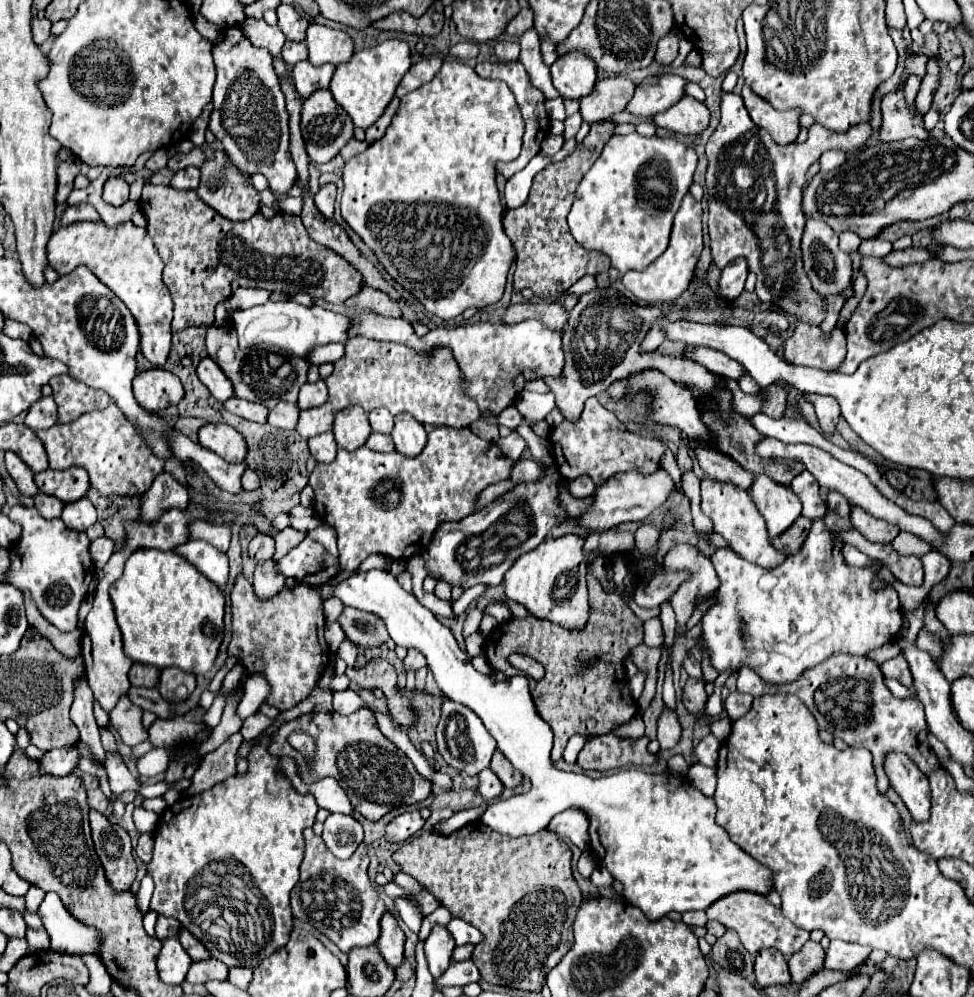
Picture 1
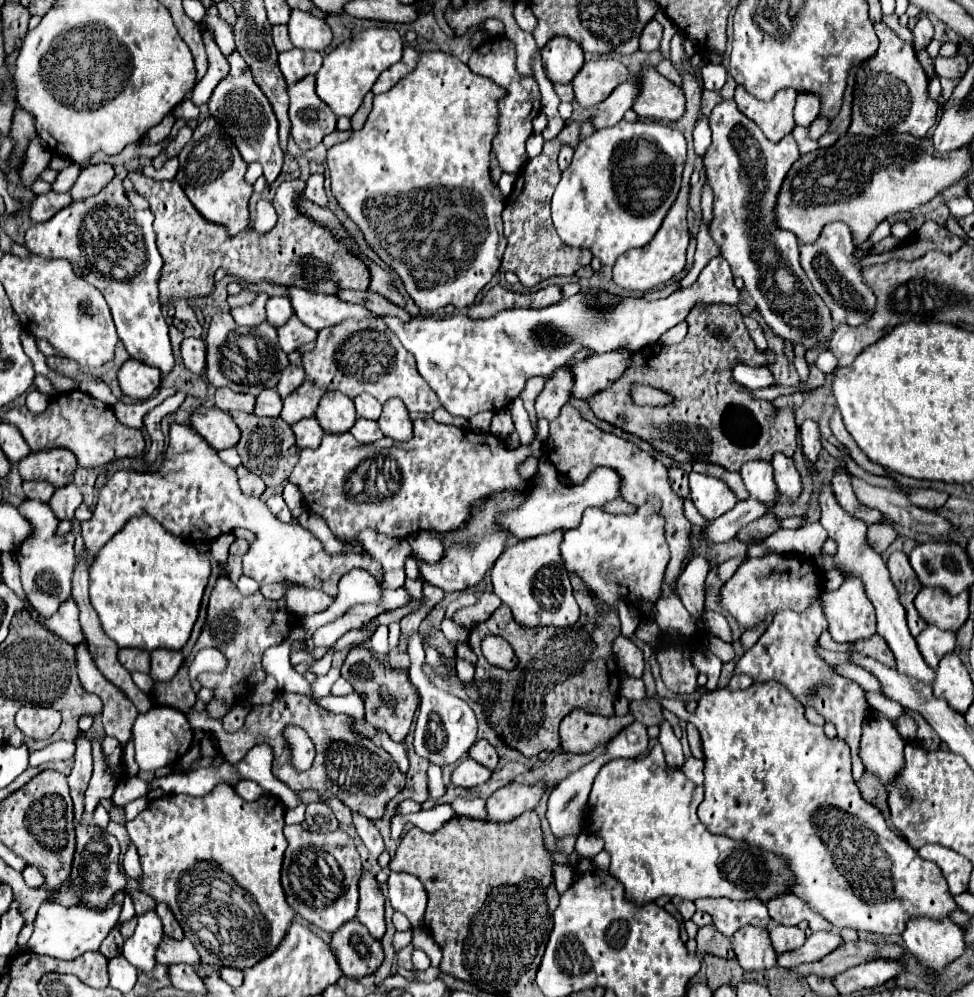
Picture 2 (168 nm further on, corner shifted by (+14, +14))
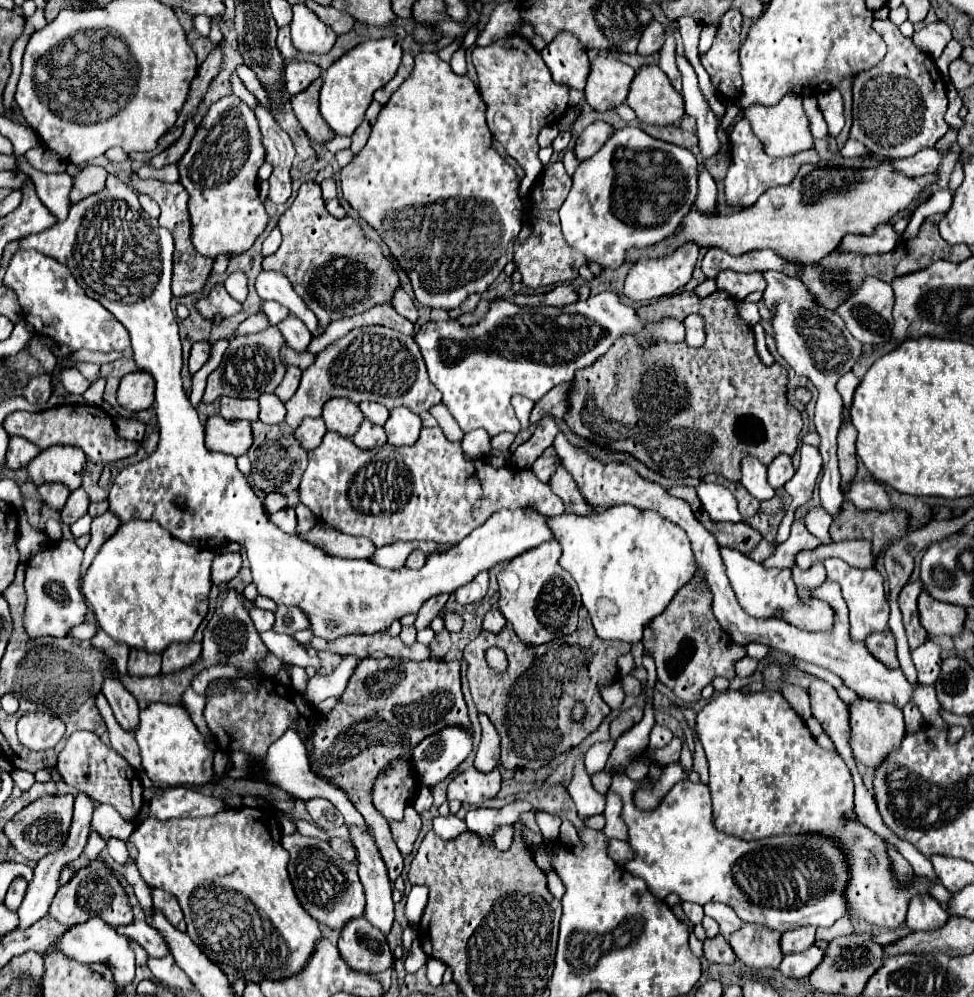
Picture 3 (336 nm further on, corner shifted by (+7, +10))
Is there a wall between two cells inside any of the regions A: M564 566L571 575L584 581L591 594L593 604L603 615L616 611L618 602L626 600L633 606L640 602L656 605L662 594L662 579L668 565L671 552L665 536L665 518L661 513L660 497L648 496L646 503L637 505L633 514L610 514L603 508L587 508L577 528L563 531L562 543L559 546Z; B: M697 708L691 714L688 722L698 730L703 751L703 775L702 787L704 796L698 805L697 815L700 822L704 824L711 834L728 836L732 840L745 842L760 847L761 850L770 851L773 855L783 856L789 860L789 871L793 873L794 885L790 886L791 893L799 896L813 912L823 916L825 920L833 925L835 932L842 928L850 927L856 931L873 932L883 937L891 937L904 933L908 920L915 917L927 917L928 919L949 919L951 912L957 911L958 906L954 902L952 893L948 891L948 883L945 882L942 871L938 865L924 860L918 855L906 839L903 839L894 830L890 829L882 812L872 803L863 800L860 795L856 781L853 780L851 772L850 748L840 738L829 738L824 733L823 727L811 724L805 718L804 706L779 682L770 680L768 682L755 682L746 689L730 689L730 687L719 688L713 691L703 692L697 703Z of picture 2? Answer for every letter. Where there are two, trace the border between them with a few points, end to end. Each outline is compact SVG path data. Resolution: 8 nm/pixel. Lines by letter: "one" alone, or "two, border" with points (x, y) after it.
A: one
B: one

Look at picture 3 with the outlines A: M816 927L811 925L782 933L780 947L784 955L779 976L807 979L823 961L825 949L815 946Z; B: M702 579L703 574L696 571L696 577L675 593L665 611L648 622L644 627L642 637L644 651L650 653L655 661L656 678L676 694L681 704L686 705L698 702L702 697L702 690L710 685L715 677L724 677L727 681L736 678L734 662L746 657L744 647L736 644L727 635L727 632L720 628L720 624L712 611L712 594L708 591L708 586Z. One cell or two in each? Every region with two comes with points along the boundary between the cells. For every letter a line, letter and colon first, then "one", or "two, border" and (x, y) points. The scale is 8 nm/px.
A: two, border (814, 945), (810, 945), (800, 952), (784, 955)
B: one

